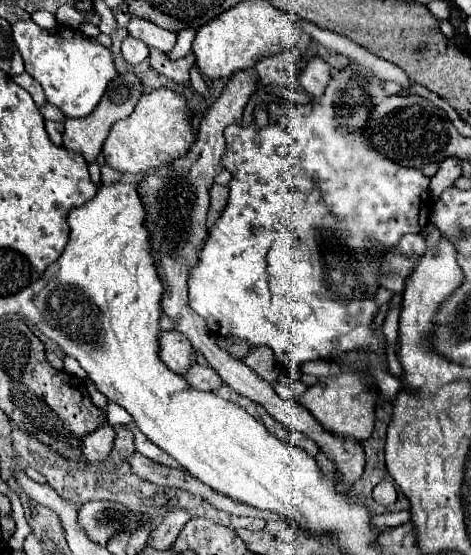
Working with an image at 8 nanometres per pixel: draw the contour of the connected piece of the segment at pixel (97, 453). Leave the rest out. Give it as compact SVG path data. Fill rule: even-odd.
M105 424L83 438L83 454L89 462L103 462L111 454L111 444L115 440L115 430Z

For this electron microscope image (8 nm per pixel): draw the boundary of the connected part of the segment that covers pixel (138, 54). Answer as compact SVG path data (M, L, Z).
M127 36L127 38L123 40L121 52L123 52L123 58L125 58L131 66L137 66L137 64L141 64L145 58L149 58L149 48L147 48L143 42L135 40L133 36Z

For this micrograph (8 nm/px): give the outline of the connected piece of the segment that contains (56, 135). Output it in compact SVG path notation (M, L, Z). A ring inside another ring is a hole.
M45 122L45 130L49 134L49 140L55 146L61 146L61 138L63 138L63 124L61 122Z

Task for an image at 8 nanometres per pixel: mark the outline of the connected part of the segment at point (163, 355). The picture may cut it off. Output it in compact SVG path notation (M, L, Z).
M177 330L159 332L159 358L167 368L171 368L177 374L185 372L191 366L189 352L191 342L181 332Z

